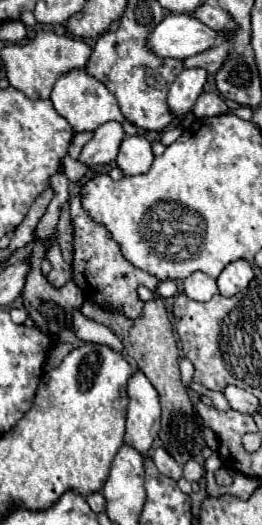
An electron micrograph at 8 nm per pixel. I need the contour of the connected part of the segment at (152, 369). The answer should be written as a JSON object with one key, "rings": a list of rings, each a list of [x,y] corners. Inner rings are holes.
{"rings":[[[160,298],[150,300],[144,304],[142,316],[136,320],[128,320],[120,314],[108,314],[104,310],[100,310],[98,306],[92,306],[92,302],[84,302],[82,306],[82,314],[94,322],[100,322],[104,326],[108,326],[124,344],[126,354],[130,358],[134,358],[136,366],[146,374],[146,378],[152,382],[152,386],[158,390],[160,394],[160,404],[162,404],[162,428],[160,428],[160,440],[164,444],[164,450],[180,464],[184,466],[188,460],[198,458],[202,448],[204,448],[204,440],[202,440],[202,422],[194,412],[194,406],[190,402],[190,396],[184,388],[184,384],[180,382],[180,368],[178,368],[178,348],[176,348],[176,340],[172,334],[172,324],[168,320],[168,312],[164,308],[164,302]]]}

